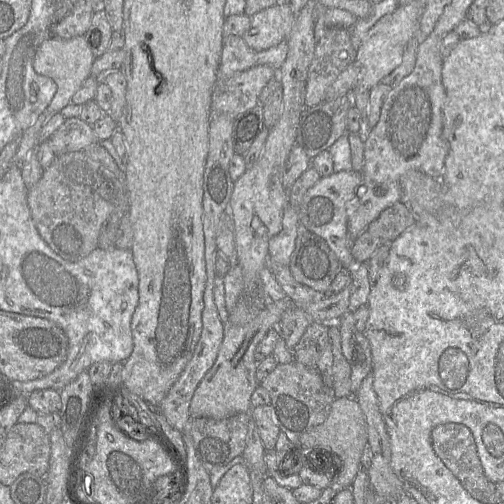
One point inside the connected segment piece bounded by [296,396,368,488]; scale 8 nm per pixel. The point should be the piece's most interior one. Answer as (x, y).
(344, 432)

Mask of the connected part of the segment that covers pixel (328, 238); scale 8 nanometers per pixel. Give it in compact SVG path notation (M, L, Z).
M345 170L333 173L321 179L312 186L304 195L297 208L299 222L308 230L323 238L330 249L335 253L342 266L353 273L358 263L352 253L351 247L354 240L349 237L347 223L347 204L357 197L357 188L362 185L362 174L354 170Z

